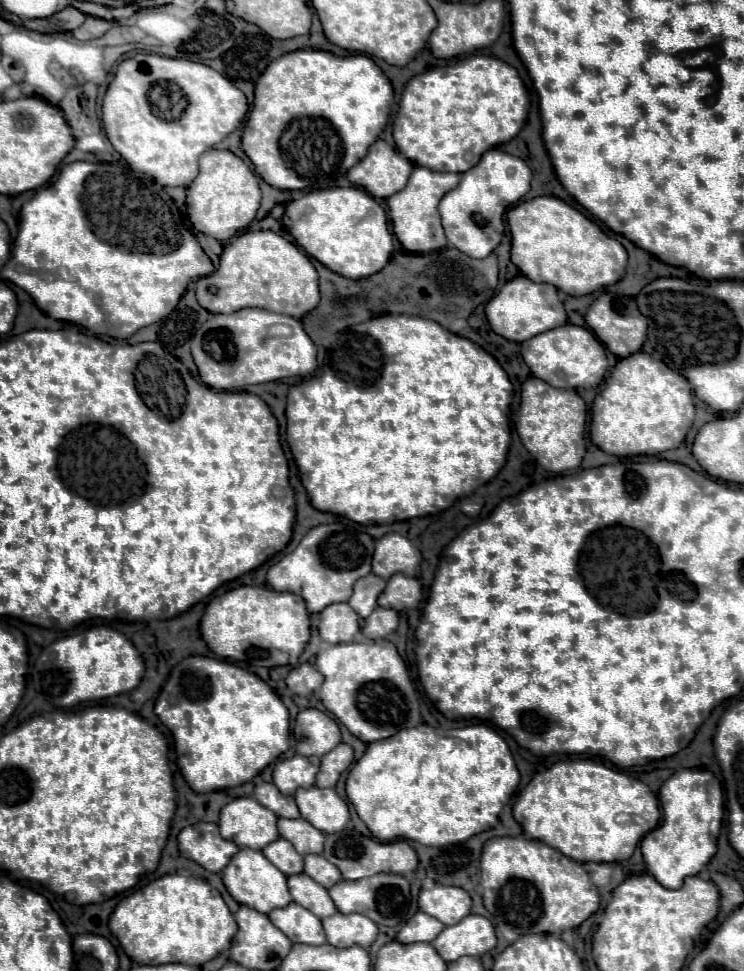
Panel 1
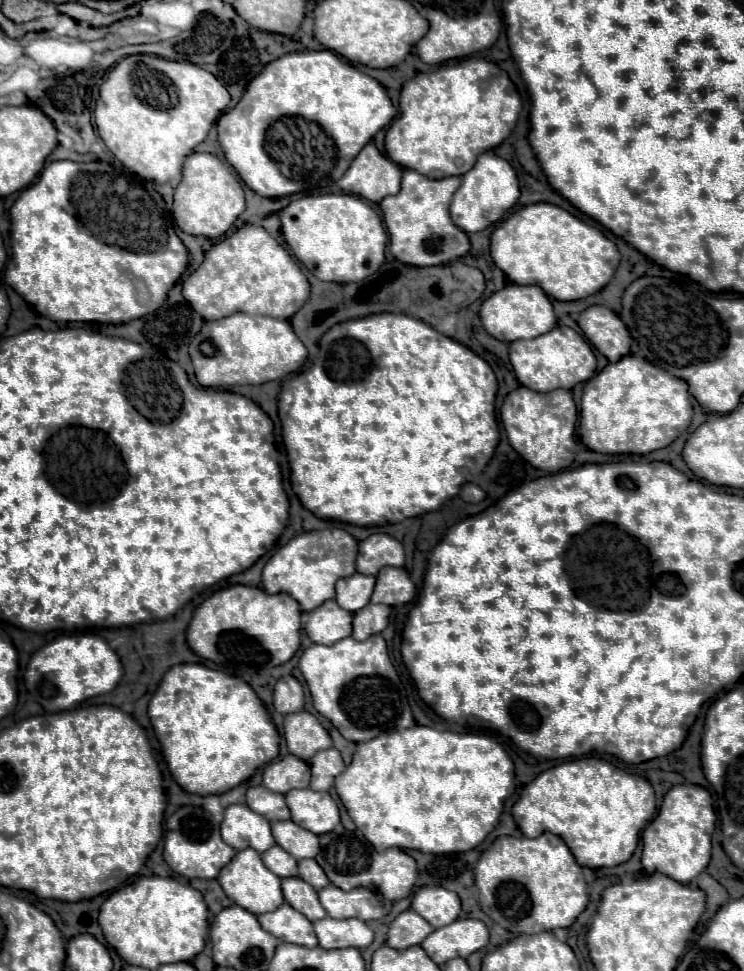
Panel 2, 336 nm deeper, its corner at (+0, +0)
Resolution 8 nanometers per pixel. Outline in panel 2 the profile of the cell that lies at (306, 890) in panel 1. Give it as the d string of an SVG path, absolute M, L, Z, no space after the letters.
M283 878L283 898L287 900L287 904L291 904L295 910L299 910L301 914L305 914L311 922L325 918L327 912L321 906L319 898L317 898L317 890L311 888L311 884L307 884L301 878Z

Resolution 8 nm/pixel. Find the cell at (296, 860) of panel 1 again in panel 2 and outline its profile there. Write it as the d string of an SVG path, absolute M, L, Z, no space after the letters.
M277 844L267 852L263 852L261 858L263 858L263 864L277 876L281 878L297 876L297 860L289 852L283 852L283 848L279 848Z

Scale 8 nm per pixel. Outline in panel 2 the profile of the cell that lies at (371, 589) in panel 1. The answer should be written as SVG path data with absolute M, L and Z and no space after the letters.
M353 574L337 580L337 604L347 612L357 612L369 604L371 592L375 588L375 576Z

